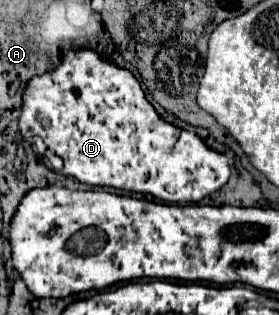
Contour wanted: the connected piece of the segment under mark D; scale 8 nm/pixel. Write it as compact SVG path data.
M89 48L71 50L55 72L35 76L29 82L23 94L19 128L23 138L43 138L43 142L63 158L63 174L89 186L111 186L151 194L163 202L199 202L207 194L219 190L231 176L229 162L223 154L209 150L193 132L163 122L147 102L141 84L133 74Z

